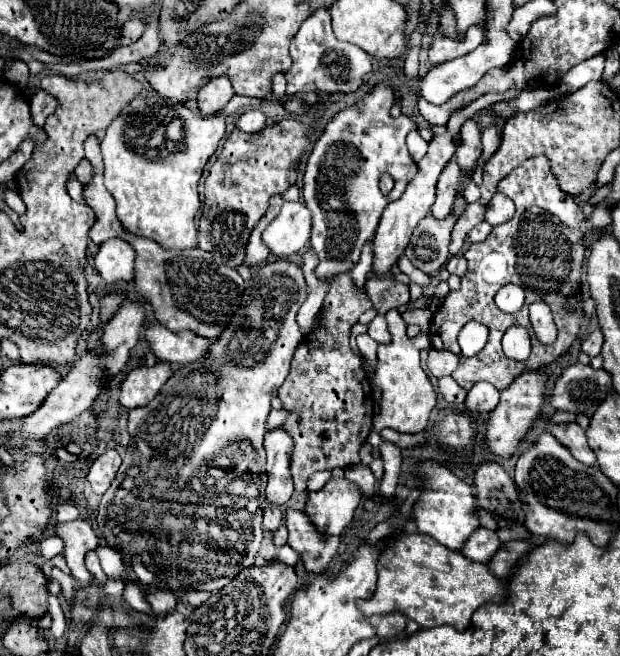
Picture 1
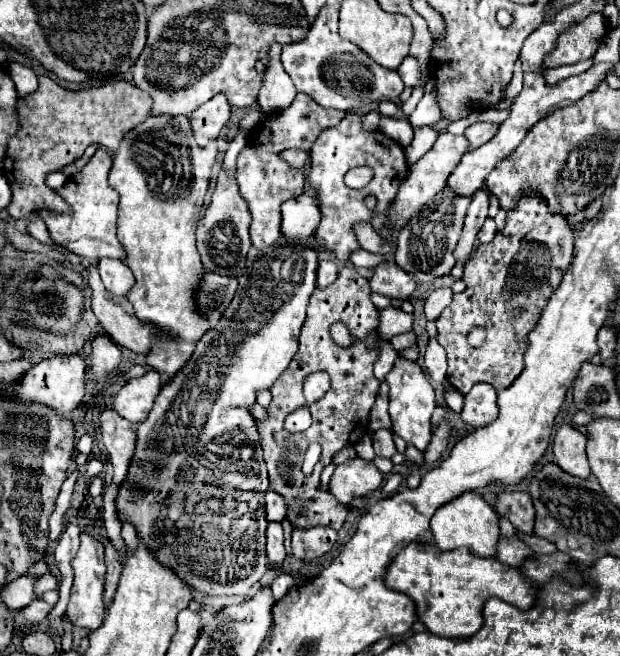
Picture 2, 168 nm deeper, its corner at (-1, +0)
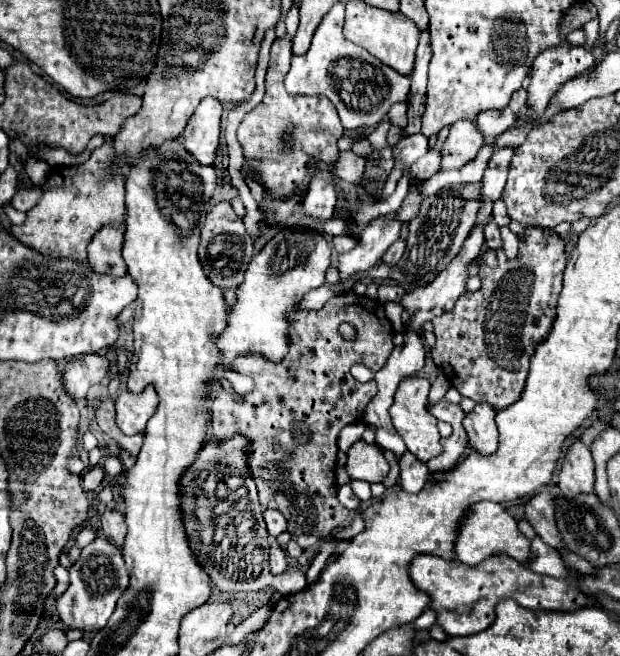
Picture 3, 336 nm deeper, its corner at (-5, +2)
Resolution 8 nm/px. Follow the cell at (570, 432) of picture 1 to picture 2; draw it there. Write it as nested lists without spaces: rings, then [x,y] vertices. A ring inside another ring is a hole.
[[[560,425],[554,435],[556,463],[576,477],[590,477],[590,465],[586,457],[586,437],[572,425]]]

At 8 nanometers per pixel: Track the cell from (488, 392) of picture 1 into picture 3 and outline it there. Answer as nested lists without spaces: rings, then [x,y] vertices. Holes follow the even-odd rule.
[[[476,405],[472,413],[464,417],[464,429],[468,443],[480,455],[492,455],[498,449],[498,429],[494,423],[494,411],[490,405]]]

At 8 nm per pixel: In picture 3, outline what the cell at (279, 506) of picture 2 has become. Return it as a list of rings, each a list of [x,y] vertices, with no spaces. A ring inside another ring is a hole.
[[[266,509],[264,511],[264,521],[266,521],[266,529],[272,537],[278,537],[280,533],[286,531],[286,519],[280,511],[274,511],[274,509]]]

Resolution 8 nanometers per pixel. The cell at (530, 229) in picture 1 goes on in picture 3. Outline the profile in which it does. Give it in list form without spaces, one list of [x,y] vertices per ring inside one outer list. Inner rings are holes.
[[[528,227],[518,259],[508,261],[502,249],[488,249],[478,273],[482,289],[464,293],[450,313],[432,321],[436,335],[432,361],[442,367],[446,379],[462,397],[488,403],[496,411],[518,401],[526,385],[534,347],[552,329],[566,261],[564,239],[558,235],[546,237],[540,227]]]

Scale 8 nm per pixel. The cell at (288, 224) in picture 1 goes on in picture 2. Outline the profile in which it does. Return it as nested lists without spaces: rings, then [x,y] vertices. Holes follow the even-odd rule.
[[[302,193],[296,199],[282,203],[282,237],[306,239],[320,223],[318,201],[314,195]]]

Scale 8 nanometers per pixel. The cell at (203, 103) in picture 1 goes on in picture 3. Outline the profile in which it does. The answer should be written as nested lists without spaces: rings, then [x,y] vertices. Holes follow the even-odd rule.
[[[206,97],[200,101],[198,109],[190,117],[182,133],[184,149],[188,149],[188,153],[192,153],[192,157],[200,161],[200,165],[212,165],[216,159],[220,115],[222,115],[222,103],[214,97]]]

